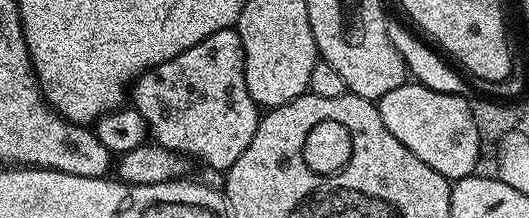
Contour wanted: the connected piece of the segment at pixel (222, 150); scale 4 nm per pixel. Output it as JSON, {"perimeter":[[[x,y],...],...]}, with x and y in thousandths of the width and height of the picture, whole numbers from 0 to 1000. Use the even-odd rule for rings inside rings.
{"perimeter":[[[416,124],[414,151],[399,151],[399,170],[376,188],[376,206],[361,206],[361,225],[259,349],[248,399],[248,472],[282,583],[287,651],[336,693],[359,734],[374,729],[405,766],[412,794],[431,784],[437,757],[444,757],[444,739],[452,739],[459,683],[474,665],[490,541],[488,482],[474,427],[467,427],[459,188],[440,124]]]}

